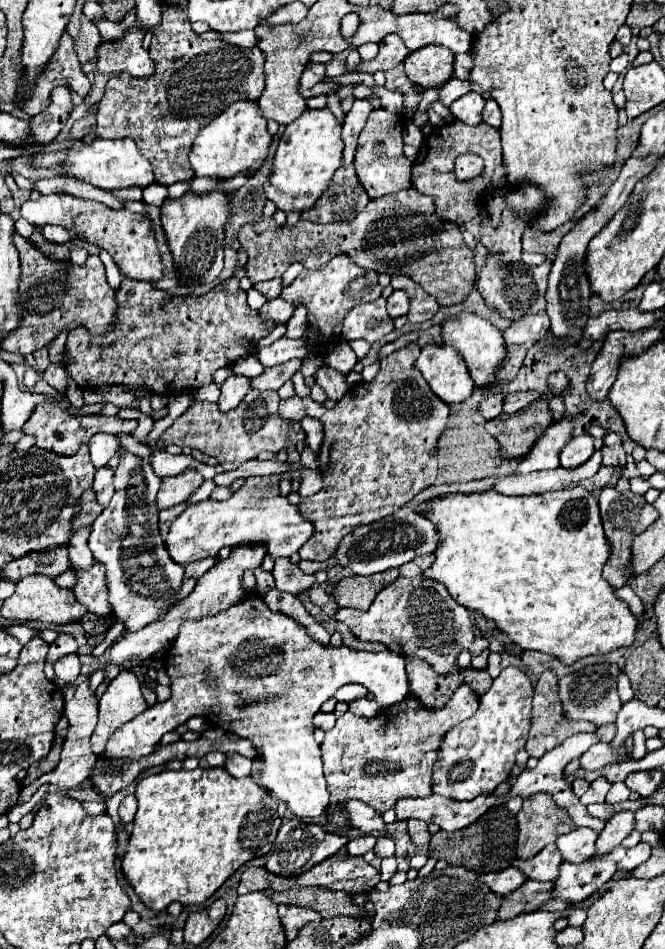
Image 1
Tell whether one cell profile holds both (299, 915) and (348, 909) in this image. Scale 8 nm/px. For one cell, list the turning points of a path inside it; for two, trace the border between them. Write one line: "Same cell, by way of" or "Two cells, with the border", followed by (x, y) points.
Two cells, with the border (278, 905), (301, 905), (309, 908), (314, 908), (315, 910), (317, 910), (317, 912), (324, 914), (324, 919)

